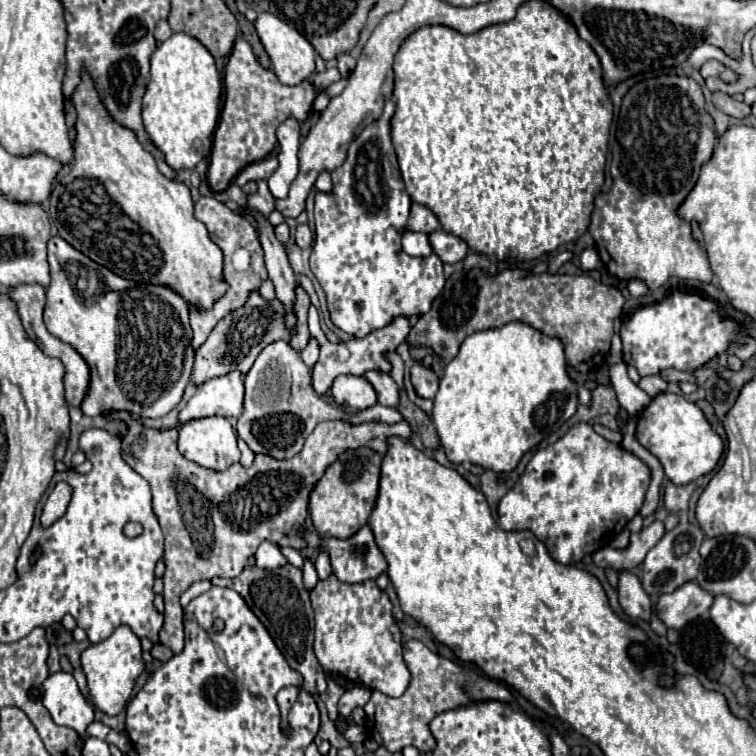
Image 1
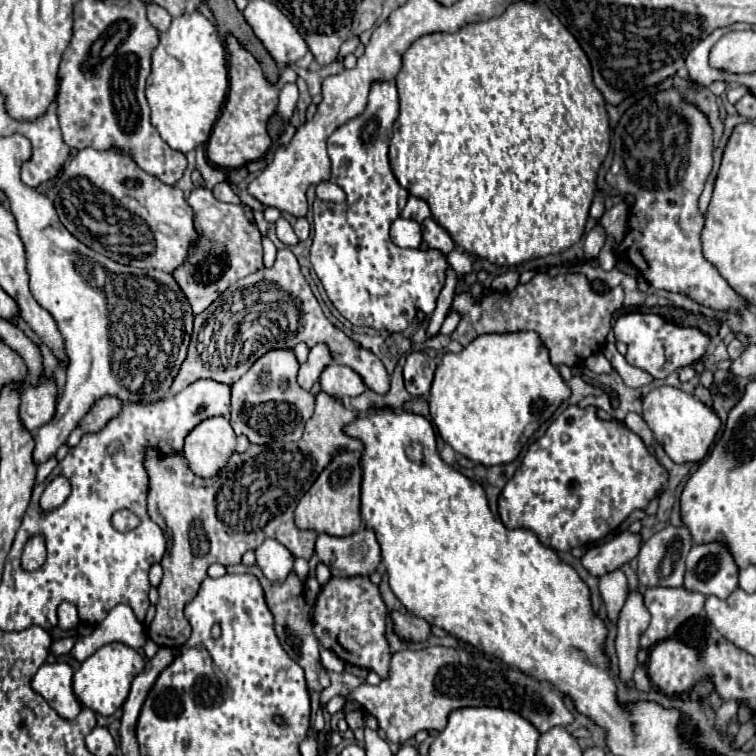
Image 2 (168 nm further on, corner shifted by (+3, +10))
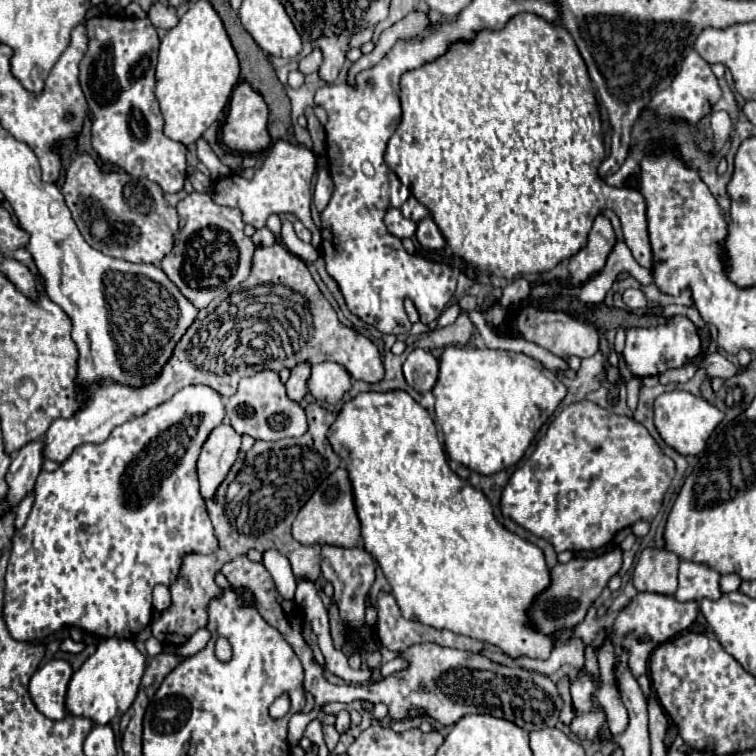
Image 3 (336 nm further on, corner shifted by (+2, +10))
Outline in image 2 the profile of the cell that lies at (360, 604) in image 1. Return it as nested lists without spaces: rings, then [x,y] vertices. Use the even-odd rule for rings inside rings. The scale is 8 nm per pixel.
[[[332,576],[320,586],[314,604],[314,634],[322,648],[330,650],[348,664],[376,672],[380,678],[390,676],[392,652],[386,640],[388,610],[376,584],[368,576]]]

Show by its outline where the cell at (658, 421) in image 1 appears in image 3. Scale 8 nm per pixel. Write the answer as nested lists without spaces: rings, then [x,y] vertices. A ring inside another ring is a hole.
[[[683,390],[665,392],[655,400],[655,426],[661,438],[683,456],[699,454],[705,448],[707,438],[721,420],[723,420],[723,412],[719,412],[705,398],[693,396],[691,392],[683,392]]]

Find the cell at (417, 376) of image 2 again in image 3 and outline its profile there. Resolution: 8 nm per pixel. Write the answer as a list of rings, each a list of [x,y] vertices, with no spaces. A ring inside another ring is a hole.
[[[415,348],[403,364],[403,374],[411,388],[415,388],[419,394],[425,394],[437,382],[439,360],[431,352],[423,348]]]

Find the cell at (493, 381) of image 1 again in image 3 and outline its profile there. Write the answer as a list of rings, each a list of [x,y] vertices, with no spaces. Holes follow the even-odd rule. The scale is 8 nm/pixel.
[[[449,346],[441,356],[439,380],[433,388],[433,394],[435,394],[435,418],[445,436],[447,456],[467,466],[469,470],[489,476],[503,468],[515,466],[523,458],[525,450],[529,448],[539,428],[547,422],[547,418],[565,398],[567,388],[551,370],[547,370],[541,362],[525,354],[491,348],[475,350],[475,348]]]

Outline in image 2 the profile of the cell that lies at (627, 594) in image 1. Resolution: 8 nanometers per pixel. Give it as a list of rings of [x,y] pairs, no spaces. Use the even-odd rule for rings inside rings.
[[[630,590],[626,602],[618,616],[618,636],[616,636],[616,654],[620,662],[620,678],[624,682],[632,680],[636,668],[636,654],[640,648],[640,636],[650,624],[650,612],[646,612],[642,594]]]

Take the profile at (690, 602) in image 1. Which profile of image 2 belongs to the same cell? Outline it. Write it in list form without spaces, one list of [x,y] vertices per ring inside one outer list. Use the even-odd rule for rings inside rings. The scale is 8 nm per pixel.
[[[648,588],[644,604],[652,614],[650,626],[642,634],[640,648],[672,638],[674,630],[704,608],[706,596],[700,592],[686,592],[686,588]]]

